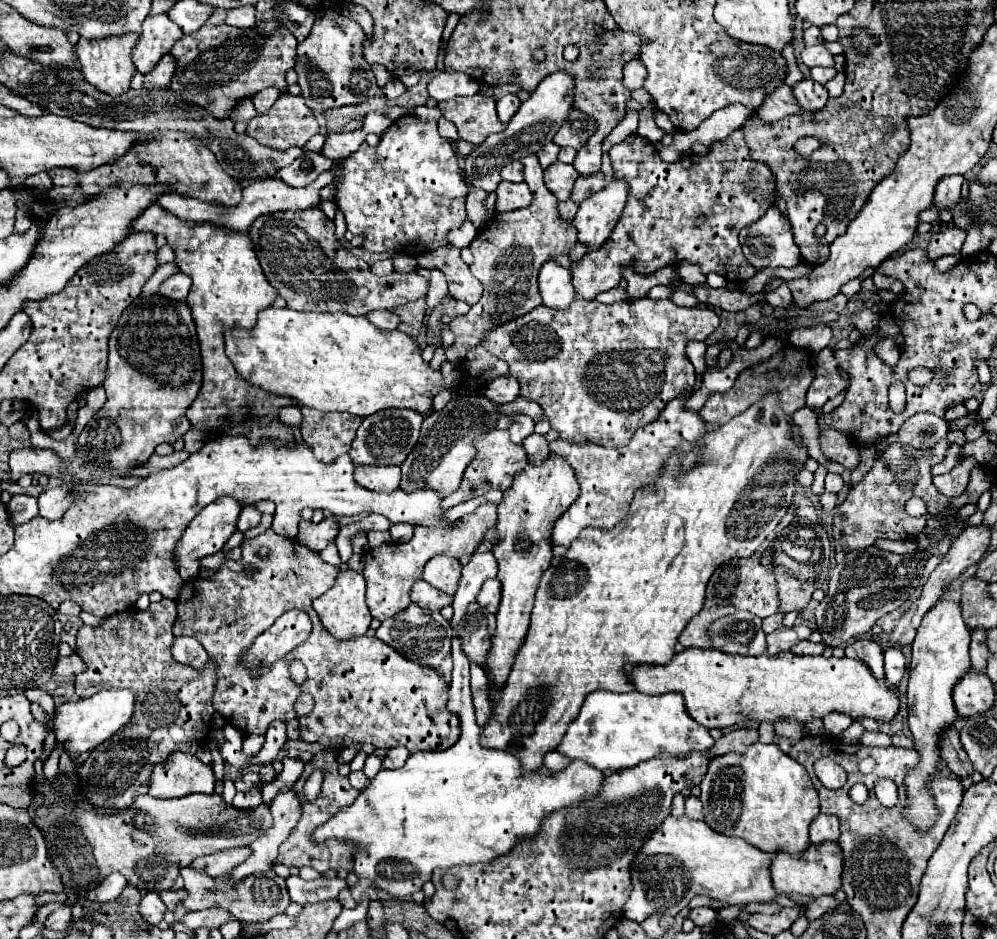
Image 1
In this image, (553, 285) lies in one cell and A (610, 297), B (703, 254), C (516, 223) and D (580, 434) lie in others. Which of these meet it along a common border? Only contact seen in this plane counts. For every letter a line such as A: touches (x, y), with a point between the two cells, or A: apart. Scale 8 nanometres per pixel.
A: apart
B: touches (572, 283)
C: touches (537, 280)
D: touches (559, 308)

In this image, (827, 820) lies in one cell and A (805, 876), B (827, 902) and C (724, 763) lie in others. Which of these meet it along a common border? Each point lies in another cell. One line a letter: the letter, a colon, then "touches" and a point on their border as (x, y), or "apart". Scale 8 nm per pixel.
A: touches (823, 841)
B: apart
C: touches (809, 826)

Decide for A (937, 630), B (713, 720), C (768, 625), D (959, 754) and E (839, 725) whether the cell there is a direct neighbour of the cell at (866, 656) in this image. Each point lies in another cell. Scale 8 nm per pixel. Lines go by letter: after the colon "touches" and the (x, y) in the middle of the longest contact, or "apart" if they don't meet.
A: apart
B: touches (866, 665)
C: apart
D: apart
E: apart

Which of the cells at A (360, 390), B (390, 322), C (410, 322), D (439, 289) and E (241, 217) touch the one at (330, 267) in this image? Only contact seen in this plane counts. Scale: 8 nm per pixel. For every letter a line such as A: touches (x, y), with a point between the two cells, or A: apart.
A: touches (324, 311)
B: touches (378, 309)
C: touches (407, 302)
D: touches (428, 287)
E: touches (279, 211)

